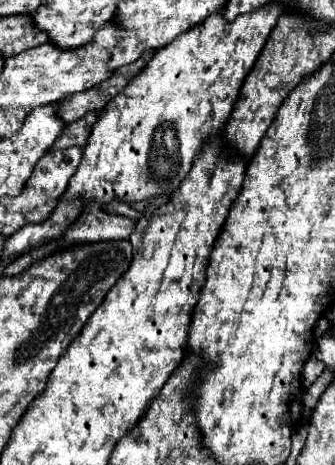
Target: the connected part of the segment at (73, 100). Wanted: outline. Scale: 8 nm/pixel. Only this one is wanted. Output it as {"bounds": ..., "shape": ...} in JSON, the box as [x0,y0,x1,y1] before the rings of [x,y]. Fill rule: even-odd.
{"bounds":[56,87,106,123],"shape":[[[92,87],[84,93],[74,93],[72,97],[64,97],[58,103],[58,111],[56,115],[64,121],[64,123],[72,123],[80,117],[84,117],[88,111],[96,109],[100,111],[106,105],[106,99],[102,99],[102,91],[100,87]]]}

